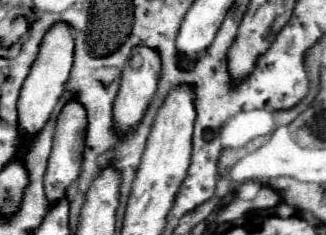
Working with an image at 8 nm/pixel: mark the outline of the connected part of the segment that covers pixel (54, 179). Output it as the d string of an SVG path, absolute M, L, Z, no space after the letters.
M71 98L59 118L57 118L57 128L55 128L55 138L53 138L53 150L49 156L49 166L45 172L45 194L49 204L57 202L59 198L65 196L67 188L71 186L71 182L79 176L81 170L81 162L83 162L83 146L85 146L85 134L87 134L87 110L85 106L77 100Z

